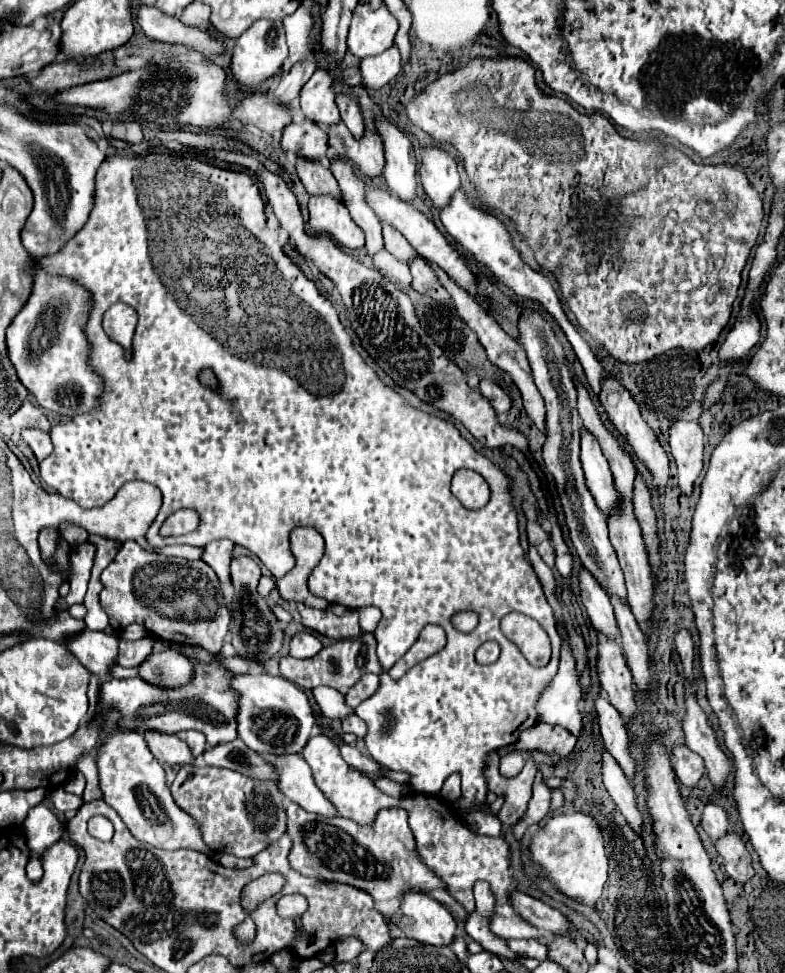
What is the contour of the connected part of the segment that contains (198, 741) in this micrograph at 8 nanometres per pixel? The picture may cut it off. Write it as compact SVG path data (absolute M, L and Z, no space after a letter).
M193 729L191 731L179 731L177 737L183 739L191 747L195 757L199 757L205 751L205 735L201 731L193 731Z

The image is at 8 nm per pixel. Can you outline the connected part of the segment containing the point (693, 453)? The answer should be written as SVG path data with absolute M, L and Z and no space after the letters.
M675 421L669 429L669 445L679 469L679 487L691 495L693 481L703 469L703 429L697 421Z

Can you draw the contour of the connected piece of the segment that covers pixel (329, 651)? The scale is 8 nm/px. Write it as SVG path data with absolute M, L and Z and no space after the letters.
M361 633L357 639L347 639L347 641L335 641L329 647L321 649L315 657L311 659L295 659L291 655L285 655L279 663L279 671L285 679L291 683L299 685L305 691L311 691L319 685L335 687L339 693L347 693L365 673L383 673L383 667L375 655L375 639L371 633Z

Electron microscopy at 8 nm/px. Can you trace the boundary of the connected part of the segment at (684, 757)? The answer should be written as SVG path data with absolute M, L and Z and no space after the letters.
M673 747L673 767L679 781L687 787L695 787L701 775L705 773L705 763L689 747Z

